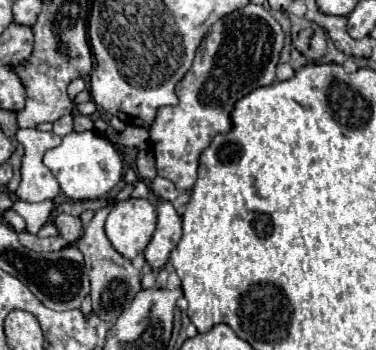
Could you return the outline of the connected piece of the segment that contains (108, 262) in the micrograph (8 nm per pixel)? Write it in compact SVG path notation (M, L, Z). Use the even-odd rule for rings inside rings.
M106 204L104 208L100 208L94 218L90 220L90 224L86 224L84 228L84 236L80 238L80 242L74 242L74 246L84 254L86 260L86 272L92 284L90 290L90 298L92 298L92 312L106 322L116 322L116 318L122 314L122 310L132 302L132 298L140 292L140 270L136 270L130 260L126 260L122 254L118 254L110 240L106 238L104 232L104 220L108 216L108 212L112 210L114 204Z

